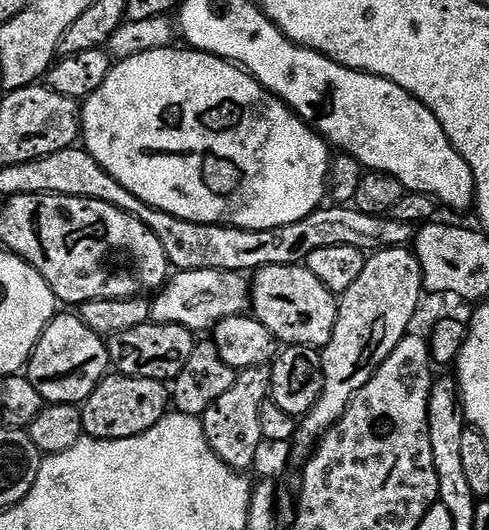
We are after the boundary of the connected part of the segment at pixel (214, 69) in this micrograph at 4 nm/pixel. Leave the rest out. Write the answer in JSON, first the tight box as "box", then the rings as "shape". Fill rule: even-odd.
{"box":[81,46,333,231],"shape":[[[178,46],[153,49],[149,53],[137,53],[137,57],[118,60],[101,82],[101,87],[82,100],[81,143],[91,154],[93,161],[97,161],[97,165],[101,165],[101,169],[105,169],[109,177],[121,181],[121,185],[125,185],[125,189],[129,189],[133,197],[190,223],[224,223],[228,227],[244,227],[250,231],[277,229],[281,225],[293,225],[293,221],[301,221],[324,206],[328,198],[327,174],[333,154],[327,140],[322,139],[304,119],[298,119],[273,92],[266,91],[242,67],[207,51]]]}

